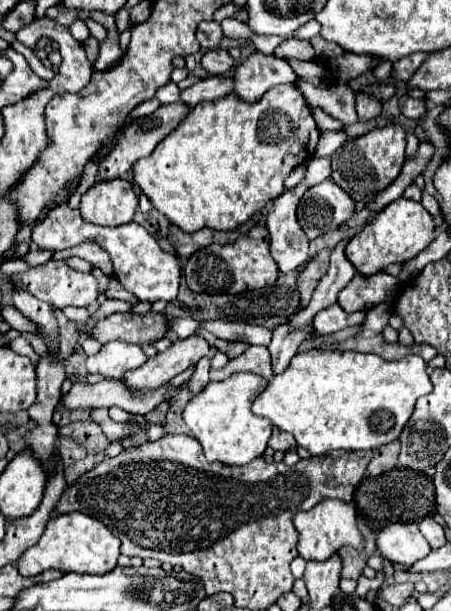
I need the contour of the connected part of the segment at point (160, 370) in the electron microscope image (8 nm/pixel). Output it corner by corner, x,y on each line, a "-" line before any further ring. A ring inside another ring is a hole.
199,335
175,339
167,351
157,353
155,357
147,359
141,367
129,371
123,381
131,389
137,389
137,393
145,393
149,389
155,389
157,385
171,381
185,369
197,365
197,361
209,353
209,347
209,341

